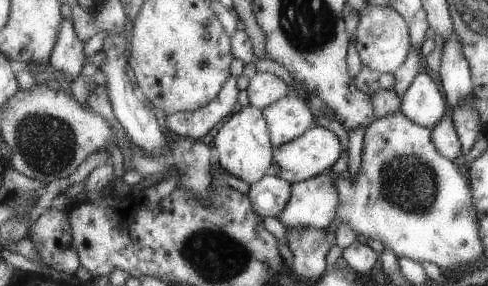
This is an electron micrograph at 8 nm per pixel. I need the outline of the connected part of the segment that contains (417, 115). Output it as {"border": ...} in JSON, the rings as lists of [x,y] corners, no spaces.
{"border":[[[419,73],[402,100],[401,112],[422,127],[434,130],[446,117],[447,98],[430,74]]]}

